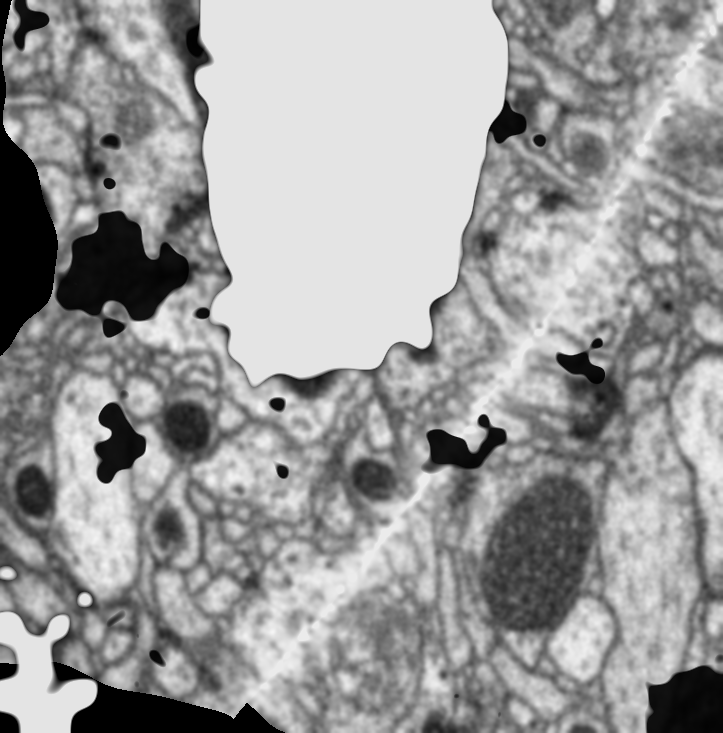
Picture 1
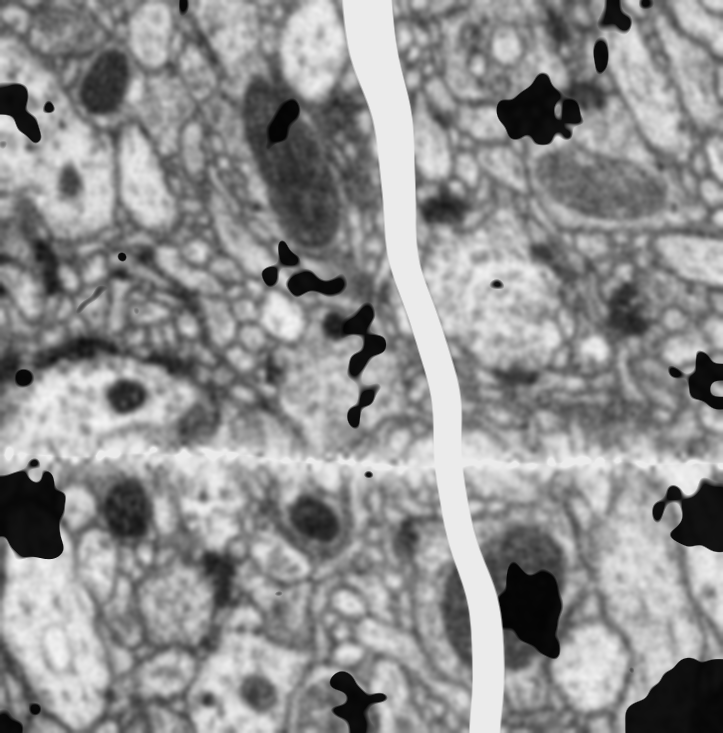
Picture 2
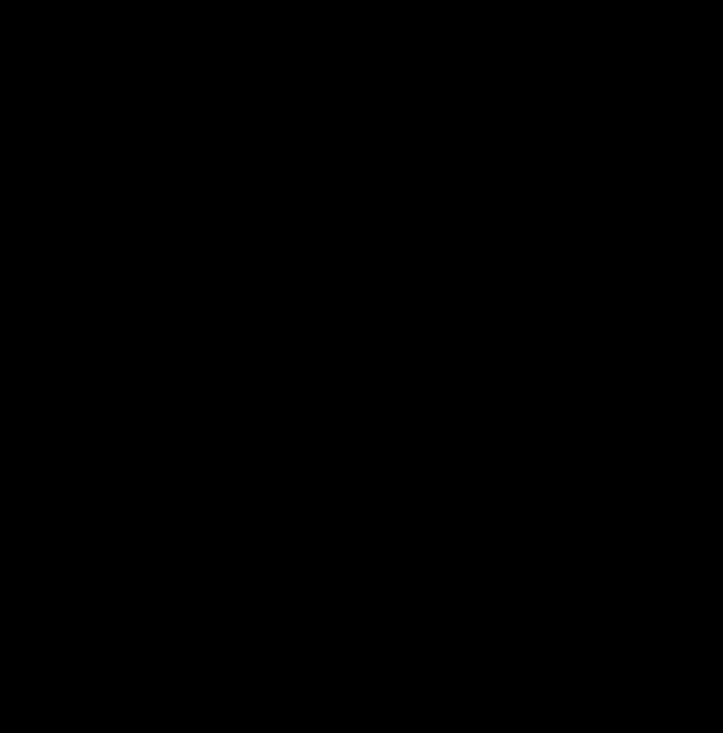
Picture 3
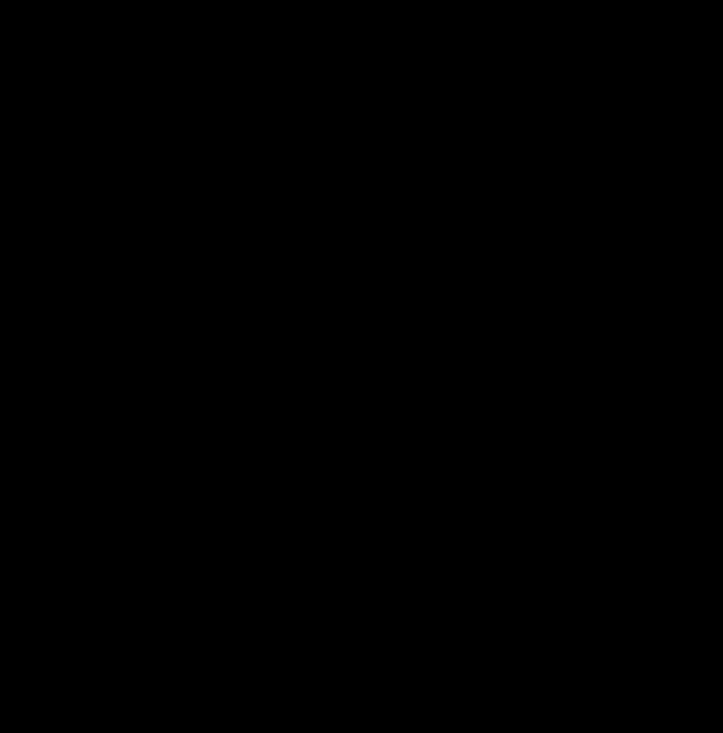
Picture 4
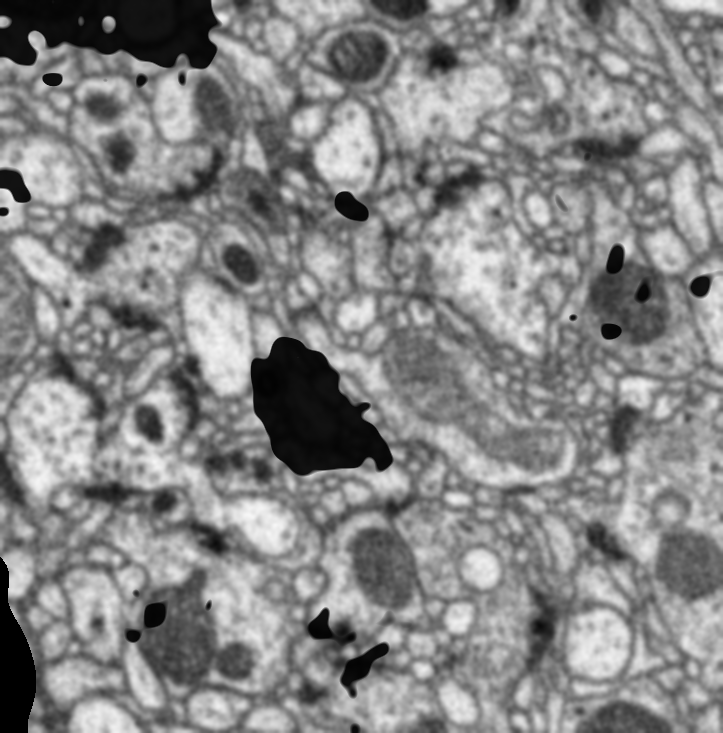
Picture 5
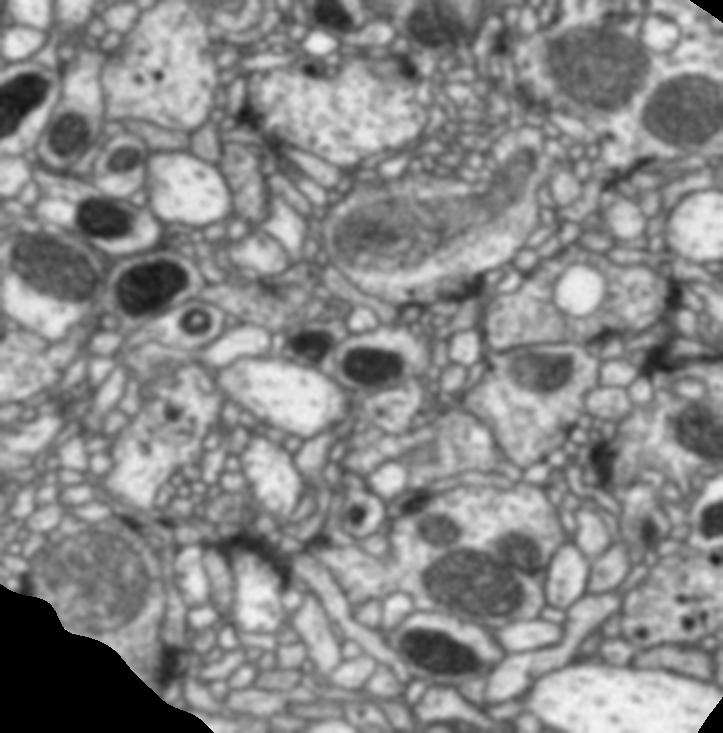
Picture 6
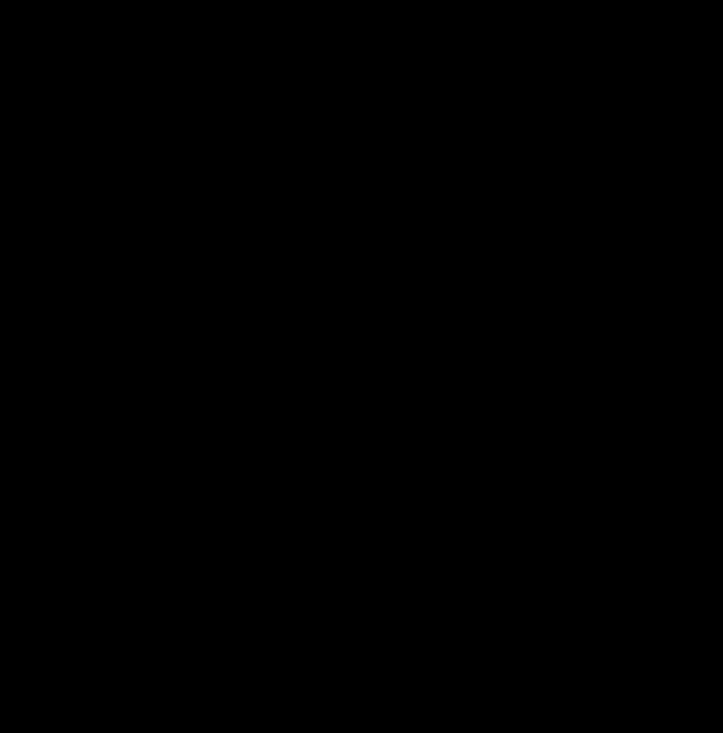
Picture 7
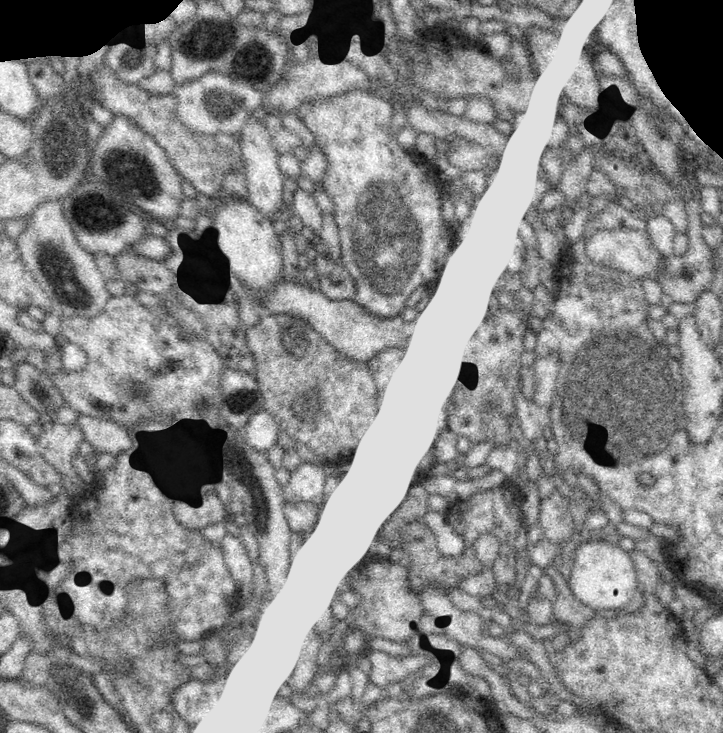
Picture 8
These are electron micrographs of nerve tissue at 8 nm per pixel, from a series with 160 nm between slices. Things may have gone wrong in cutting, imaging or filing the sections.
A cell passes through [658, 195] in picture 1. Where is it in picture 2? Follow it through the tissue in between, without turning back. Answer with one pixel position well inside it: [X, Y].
[594, 245]

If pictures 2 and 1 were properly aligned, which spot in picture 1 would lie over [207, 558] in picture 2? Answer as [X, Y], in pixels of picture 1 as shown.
[265, 481]

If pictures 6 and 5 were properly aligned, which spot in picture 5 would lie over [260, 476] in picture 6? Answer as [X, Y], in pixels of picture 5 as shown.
[149, 395]

